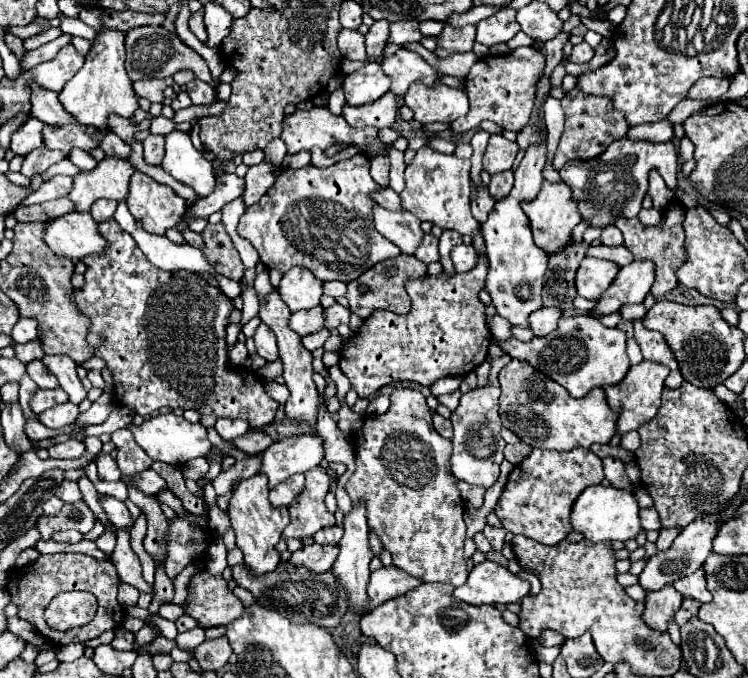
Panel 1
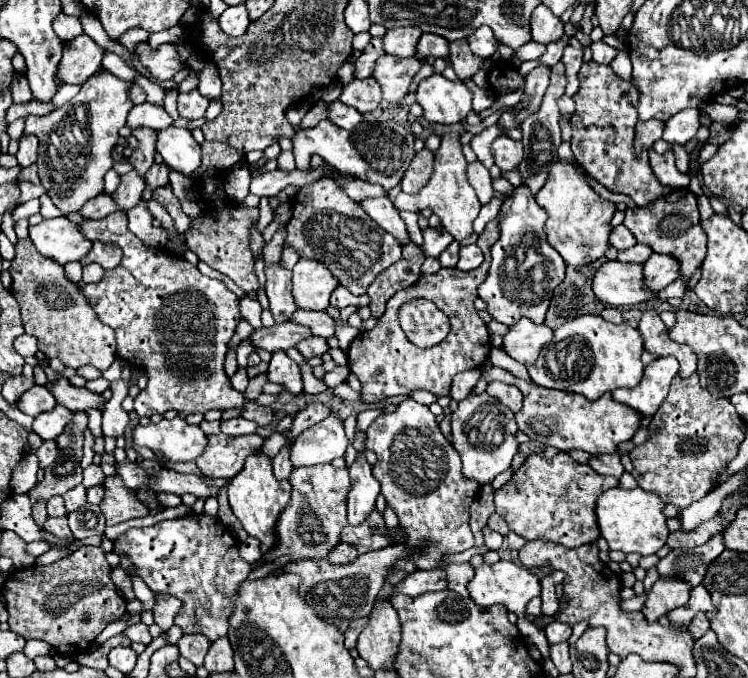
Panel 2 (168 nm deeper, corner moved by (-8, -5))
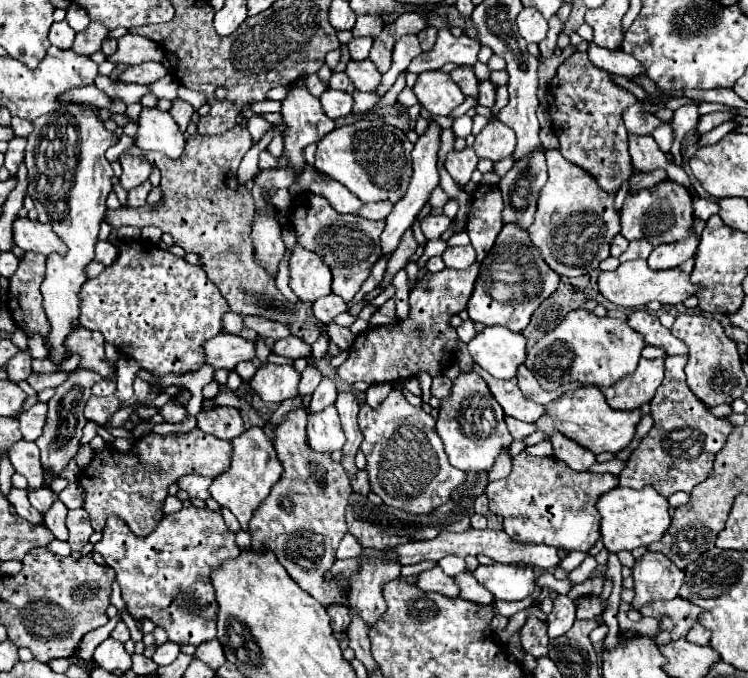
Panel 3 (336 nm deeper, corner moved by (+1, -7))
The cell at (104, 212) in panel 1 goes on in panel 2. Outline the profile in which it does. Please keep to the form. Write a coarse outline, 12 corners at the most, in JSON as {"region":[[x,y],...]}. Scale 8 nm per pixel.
{"region":[[134,171],[122,175],[110,197],[128,213],[140,203],[144,179]]}

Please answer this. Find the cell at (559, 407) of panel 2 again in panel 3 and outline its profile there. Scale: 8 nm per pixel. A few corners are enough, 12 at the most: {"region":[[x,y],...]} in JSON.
{"region":[[599,387],[547,405],[535,425],[595,455],[629,447],[641,409],[611,409]]}

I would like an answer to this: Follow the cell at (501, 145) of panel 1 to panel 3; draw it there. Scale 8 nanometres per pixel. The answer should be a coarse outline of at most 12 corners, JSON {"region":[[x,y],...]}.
{"region":[[491,119],[475,135],[473,149],[491,161],[509,157],[513,129]]}

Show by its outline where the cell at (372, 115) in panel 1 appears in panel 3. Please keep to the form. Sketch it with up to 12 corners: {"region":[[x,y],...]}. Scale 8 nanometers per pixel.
{"region":[[299,75],[281,101],[283,157],[303,173],[303,149],[335,123]]}

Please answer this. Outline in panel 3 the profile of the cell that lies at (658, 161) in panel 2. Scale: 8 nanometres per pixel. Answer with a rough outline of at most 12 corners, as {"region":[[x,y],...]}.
{"region":[[629,135],[637,171],[665,169],[669,179],[683,173],[669,163],[651,135]]}

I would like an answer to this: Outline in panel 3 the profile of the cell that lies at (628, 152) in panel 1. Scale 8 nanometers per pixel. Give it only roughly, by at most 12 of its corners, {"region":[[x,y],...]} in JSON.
{"region":[[641,101],[623,111],[633,135],[651,135],[663,121],[647,113]]}

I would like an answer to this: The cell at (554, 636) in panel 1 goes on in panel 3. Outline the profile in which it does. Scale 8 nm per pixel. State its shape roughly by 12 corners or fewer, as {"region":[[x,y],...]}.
{"region":[[567,595],[553,601],[547,617],[549,637],[567,633],[575,621],[575,603]]}

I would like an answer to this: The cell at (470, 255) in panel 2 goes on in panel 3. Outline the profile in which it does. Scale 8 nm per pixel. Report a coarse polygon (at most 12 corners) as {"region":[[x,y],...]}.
{"region":[[471,245],[447,247],[441,255],[451,269],[467,269],[475,261]]}

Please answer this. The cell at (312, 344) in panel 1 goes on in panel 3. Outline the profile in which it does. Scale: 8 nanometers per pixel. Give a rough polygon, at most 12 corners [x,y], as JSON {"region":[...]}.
{"region":[[297,337],[275,341],[275,355],[299,359],[309,357],[311,347]]}

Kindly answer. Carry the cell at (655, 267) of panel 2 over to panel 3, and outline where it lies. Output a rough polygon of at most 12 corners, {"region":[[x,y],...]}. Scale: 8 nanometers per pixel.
{"region":[[687,239],[657,245],[649,255],[653,269],[679,267],[695,255],[699,239]]}

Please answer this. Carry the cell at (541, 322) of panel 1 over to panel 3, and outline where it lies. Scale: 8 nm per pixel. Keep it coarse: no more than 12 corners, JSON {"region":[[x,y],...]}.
{"region":[[485,327],[469,353],[493,377],[517,375],[525,337],[505,327]]}

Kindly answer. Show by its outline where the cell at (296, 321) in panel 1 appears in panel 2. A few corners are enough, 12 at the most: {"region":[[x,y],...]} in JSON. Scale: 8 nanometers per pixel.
{"region":[[292,321],[262,327],[250,335],[254,347],[286,351],[312,337]]}

